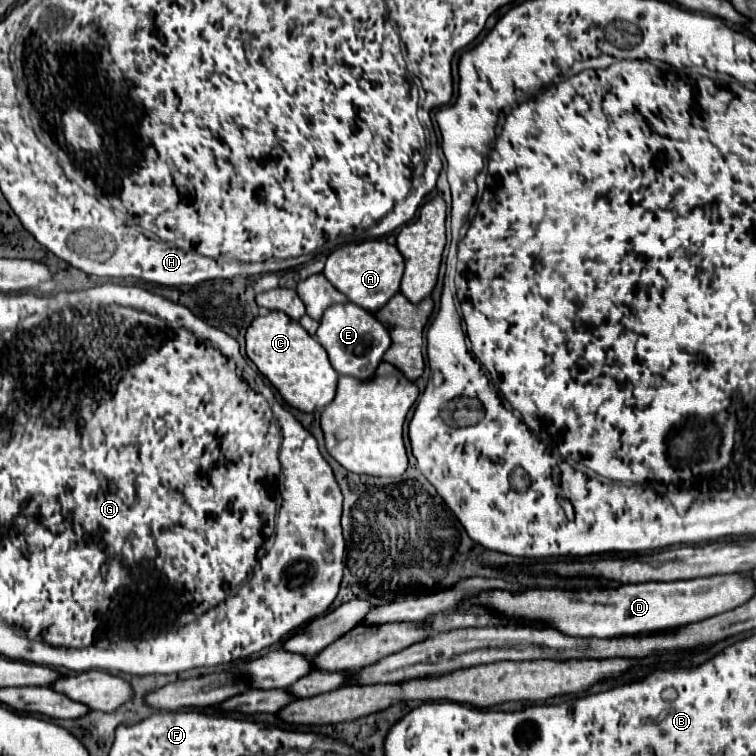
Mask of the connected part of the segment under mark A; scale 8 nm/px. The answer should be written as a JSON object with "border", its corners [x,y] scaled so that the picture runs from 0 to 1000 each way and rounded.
{"border":[[[509,317],[470,320],[470,323],[459,323],[440,331],[433,339],[427,362],[448,386],[454,386],[462,394],[462,399],[488,413],[499,413],[528,384],[530,365],[533,365],[533,339],[525,331],[525,325]]]}

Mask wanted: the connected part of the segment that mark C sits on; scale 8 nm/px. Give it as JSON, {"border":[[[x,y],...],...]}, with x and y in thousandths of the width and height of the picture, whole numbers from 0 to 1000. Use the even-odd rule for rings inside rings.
{"border":[[[356,413],[335,421],[327,434],[327,471],[337,479],[343,492],[369,516],[374,529],[401,545],[427,542],[443,526],[446,492],[435,481],[427,458],[393,426],[374,413]]]}

